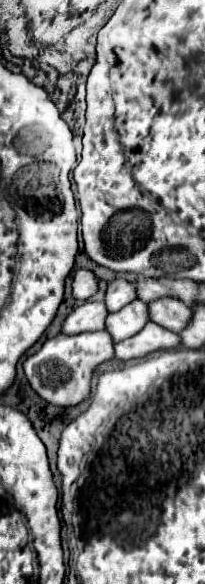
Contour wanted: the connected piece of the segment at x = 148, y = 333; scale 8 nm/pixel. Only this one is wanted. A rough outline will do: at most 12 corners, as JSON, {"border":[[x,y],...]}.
{"border":[[150,322],[132,338],[116,342],[118,360],[176,348],[174,332]]}

